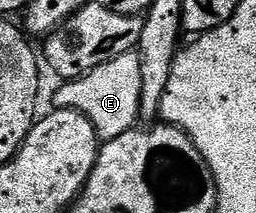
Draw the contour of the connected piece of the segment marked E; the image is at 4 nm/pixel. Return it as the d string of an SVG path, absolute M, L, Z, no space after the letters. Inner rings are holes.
M137 50L124 53L96 69L92 69L86 75L81 75L79 79L71 79L61 84L62 88L54 95L53 106L59 111L78 111L94 127L94 132L98 135L99 140L105 141L115 139L124 133L135 130L139 122L142 110L140 109L140 57Z

